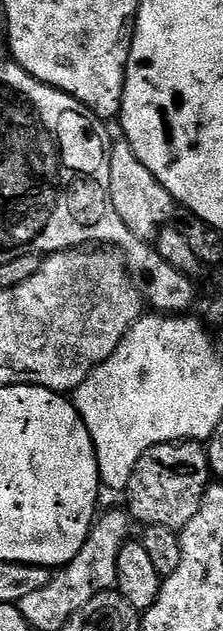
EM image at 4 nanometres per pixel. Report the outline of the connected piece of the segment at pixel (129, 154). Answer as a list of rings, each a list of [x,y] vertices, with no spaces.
[[[124,141],[114,142],[109,153],[109,164],[111,165],[111,201],[115,205],[115,213],[123,217],[123,225],[135,233],[135,237],[146,241],[156,240],[158,231],[170,222],[169,219],[175,210],[173,198],[155,181],[151,169],[135,157],[135,153]]]

